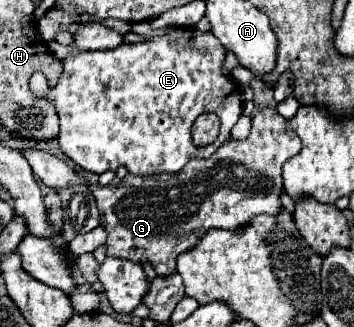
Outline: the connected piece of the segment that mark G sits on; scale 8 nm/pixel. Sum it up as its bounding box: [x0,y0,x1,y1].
[23,108,301,276]

